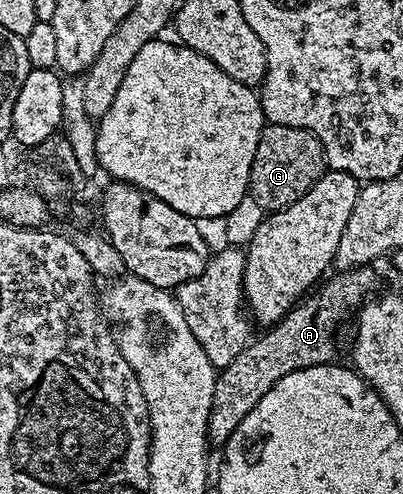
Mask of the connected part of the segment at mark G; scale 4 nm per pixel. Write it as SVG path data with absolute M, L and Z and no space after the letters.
M265 125L250 168L248 194L265 212L281 210L298 200L318 181L326 169L324 149L316 134L302 128Z

